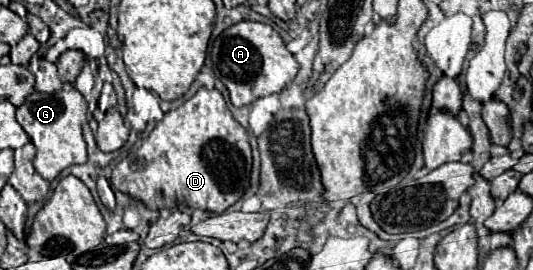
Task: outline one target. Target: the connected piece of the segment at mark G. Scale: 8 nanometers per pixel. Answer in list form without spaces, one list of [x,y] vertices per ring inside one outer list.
[[[66,88],[54,94],[34,92],[28,100],[16,110],[16,120],[30,136],[36,146],[34,168],[36,172],[46,178],[54,180],[64,168],[72,164],[86,162],[86,142],[83,136],[82,124],[87,122],[87,102],[76,88]]]

